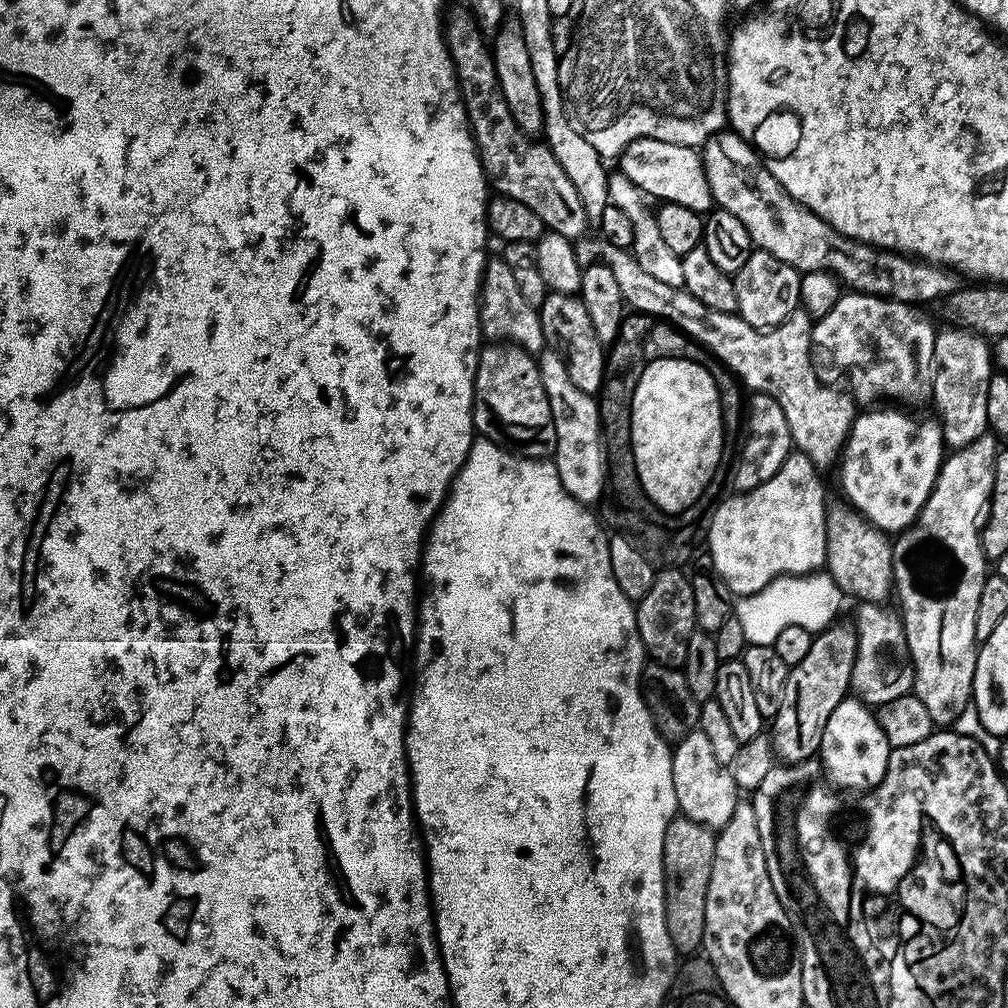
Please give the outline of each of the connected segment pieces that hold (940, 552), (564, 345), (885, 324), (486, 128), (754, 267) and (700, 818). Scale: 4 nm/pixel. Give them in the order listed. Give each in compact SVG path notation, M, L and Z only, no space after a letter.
M995 435L980 436L970 446L953 451L940 467L936 487L924 503L911 528L899 533L892 546L892 578L895 595L900 595L899 615L904 622L912 669L916 672L914 694L926 706L933 725L952 726L972 704L972 683L976 669L978 641L974 621L978 618L978 598L986 575L986 557L982 550L980 532L988 521L990 498L994 490L994 462L998 451Z
M549 292L538 311L544 339L564 359L564 365L570 374L570 382L574 382L574 386L578 386L578 390L583 392L599 393L604 381L606 348L596 336L590 314L587 313L587 308L580 296L576 294L563 296L561 292Z
M845 291L838 302L834 302L834 310L819 317L812 325L812 365L820 381L843 386L860 406L872 406L877 402L899 402L904 406L912 406L908 404L927 401L932 394L937 329L932 328L931 322L920 312L923 311L919 307L904 304L901 300Z
M464 8L447 13L444 38L448 42L448 53L456 68L456 79L460 81L460 95L468 111L468 127L476 139L480 161L488 183L501 196L509 196L534 210L542 218L545 229L562 234L562 238L573 242L589 231L590 219L574 183L556 161L547 144L533 138L517 128L513 114L507 105L499 76L495 70L493 49L485 39L476 22L475 15Z
M754 250L746 258L742 270L732 276L734 294L738 298L736 312L750 326L767 330L777 328L791 312L801 307L800 277L801 272L794 266L774 258L774 254Z
M699 730L686 734L686 738L682 738L679 744L672 748L672 769L677 809L707 828L724 828L726 822L730 822L730 814L734 814L738 789L732 777L731 767L714 758L714 749L710 747L706 734Z

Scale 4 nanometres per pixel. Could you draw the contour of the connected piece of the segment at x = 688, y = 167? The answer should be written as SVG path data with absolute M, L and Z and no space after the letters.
M640 138L628 144L626 150L620 153L618 163L620 163L618 170L622 174L626 174L626 178L630 178L630 182L634 182L634 186L641 188L645 197L651 198L653 201L656 199L656 202L686 206L701 214L713 211L714 201L710 182L706 180L704 157L697 149L690 146L678 146L674 142L658 142L658 138Z

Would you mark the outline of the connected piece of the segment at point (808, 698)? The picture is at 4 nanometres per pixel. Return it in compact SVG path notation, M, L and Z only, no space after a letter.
M832 622L824 631L815 633L806 658L789 667L782 707L770 721L772 748L785 764L810 760L819 753L822 734L830 714L834 714L834 706L849 695L858 638L851 623L840 623Z

